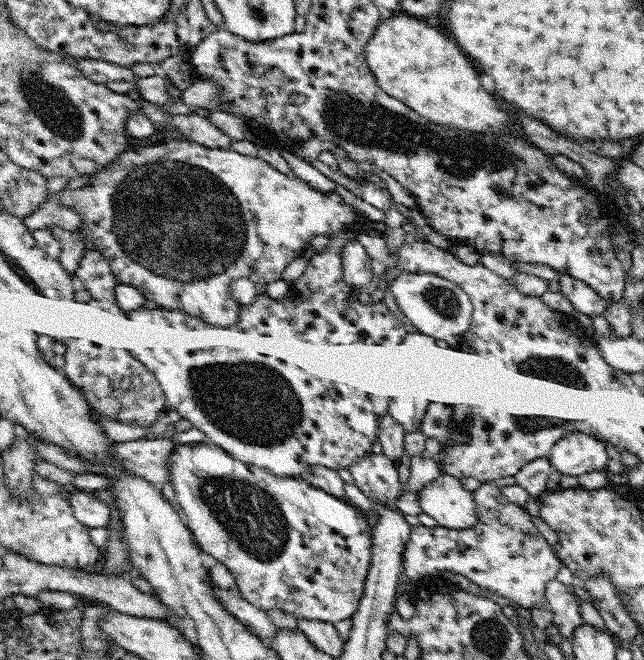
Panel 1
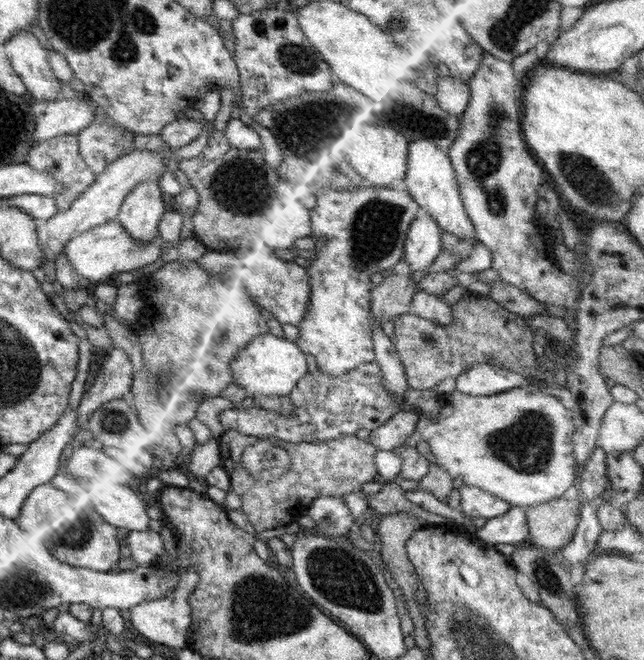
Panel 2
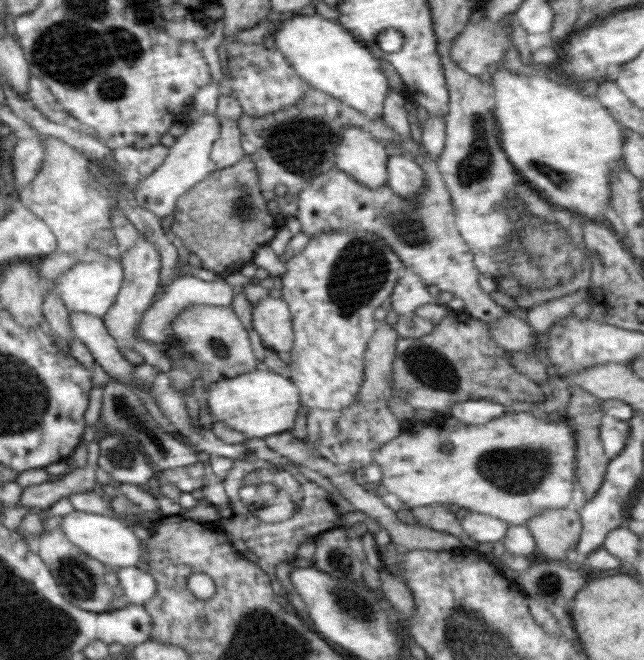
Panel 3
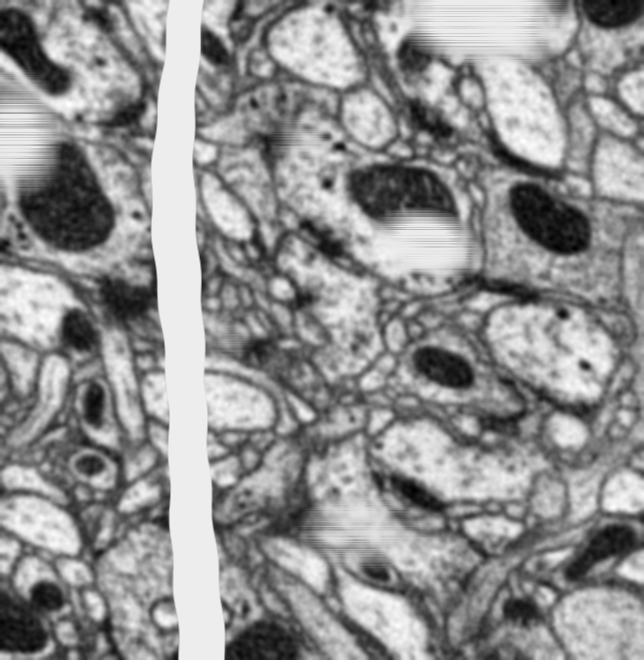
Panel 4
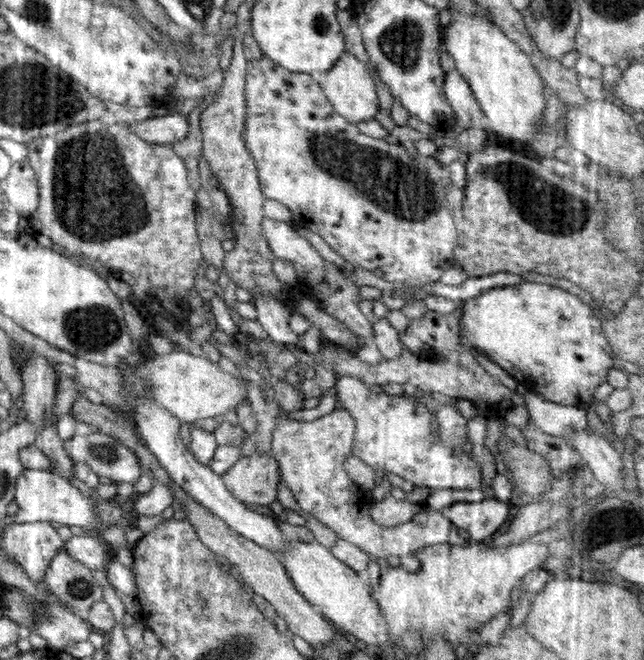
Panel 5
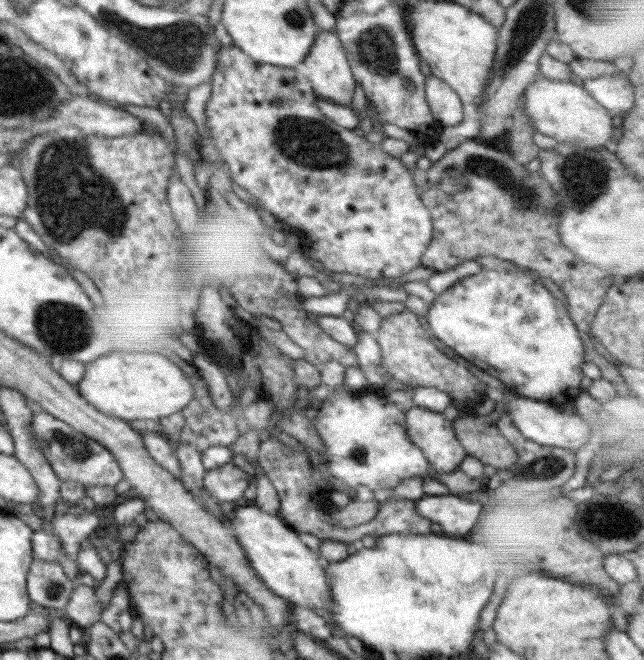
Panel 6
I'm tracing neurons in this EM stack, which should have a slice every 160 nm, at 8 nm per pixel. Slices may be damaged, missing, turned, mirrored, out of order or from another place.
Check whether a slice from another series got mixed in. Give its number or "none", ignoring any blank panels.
1

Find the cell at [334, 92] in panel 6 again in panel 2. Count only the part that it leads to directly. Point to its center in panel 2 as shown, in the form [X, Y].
[380, 154]

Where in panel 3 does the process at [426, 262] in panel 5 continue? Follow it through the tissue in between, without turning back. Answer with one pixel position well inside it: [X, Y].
[423, 232]

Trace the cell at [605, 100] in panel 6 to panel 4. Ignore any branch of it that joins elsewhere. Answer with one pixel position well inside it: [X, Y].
[635, 90]

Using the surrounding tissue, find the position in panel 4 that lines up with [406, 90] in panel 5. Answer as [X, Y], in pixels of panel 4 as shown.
[416, 102]

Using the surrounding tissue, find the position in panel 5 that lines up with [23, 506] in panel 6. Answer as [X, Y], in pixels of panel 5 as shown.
[40, 512]

